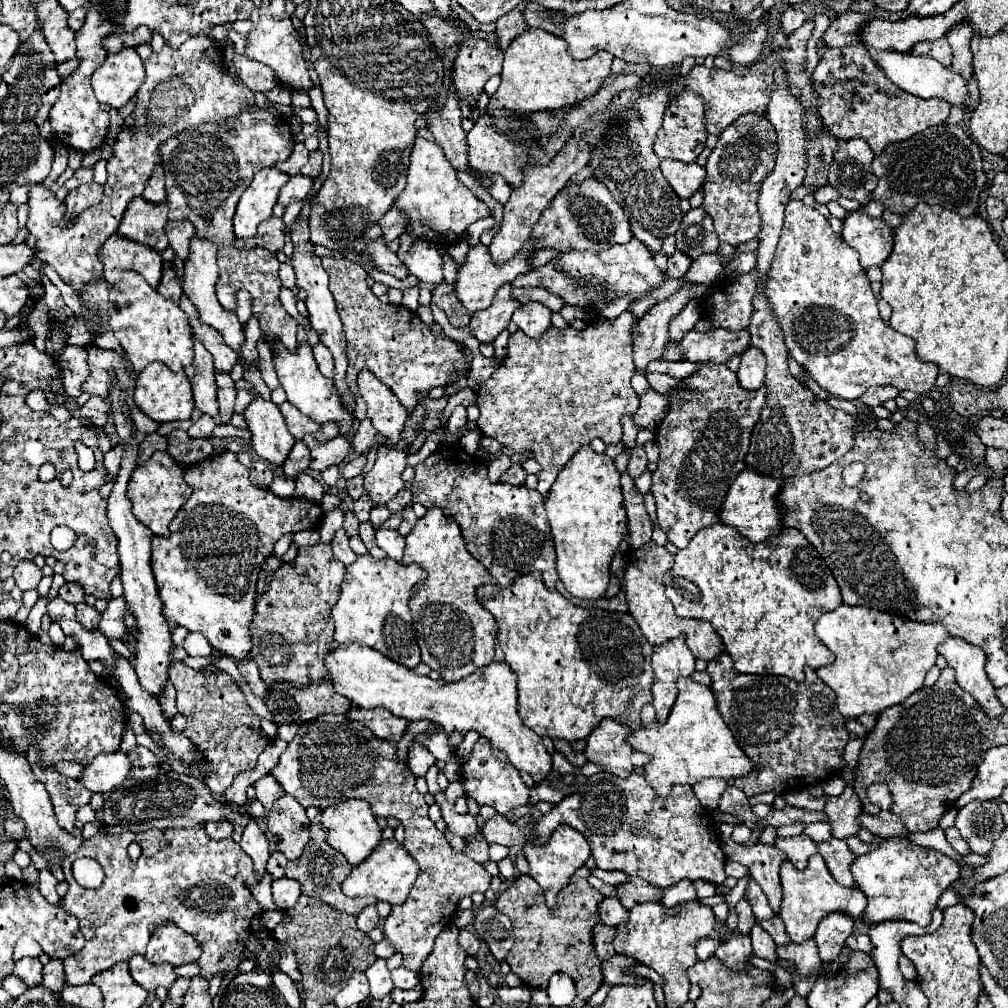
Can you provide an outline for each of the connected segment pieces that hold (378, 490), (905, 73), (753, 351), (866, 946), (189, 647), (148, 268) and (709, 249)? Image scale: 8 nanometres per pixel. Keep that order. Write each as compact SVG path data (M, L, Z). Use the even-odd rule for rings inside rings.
M380 445L376 463L364 477L364 489L368 491L374 505L386 505L404 487L400 473L406 467L406 457L406 451Z
M868 49L870 53L870 59L884 71L884 75L894 83L898 85L902 91L906 93L912 93L916 97L922 97L922 99L930 99L930 97L940 97L944 101L948 101L950 105L960 105L960 107L966 107L966 95L968 95L968 87L966 87L966 81L954 73L952 69L944 67L942 63L934 61L932 57L926 57L926 55L912 55L912 53L898 53L898 51L882 51L882 49Z
M750 347L746 355L742 355L740 369L736 373L738 385L746 391L756 391L764 385L764 369L766 369L766 357L760 353L758 347Z
M858 933L858 935L850 935L848 943L850 949L860 949L860 951L870 951L870 939L866 933Z
M188 633L186 639L184 639L184 643L182 643L182 647L192 657L198 657L198 655L206 657L206 655L210 655L210 645L208 645L206 637L202 637L200 633Z
M112 235L100 249L100 261L104 263L104 279L114 285L122 271L140 273L154 289L162 277L162 257L160 253L146 249L144 245Z
M702 207L690 209L676 233L676 247L690 259L698 259L704 253L716 253L718 245L720 241L706 211Z

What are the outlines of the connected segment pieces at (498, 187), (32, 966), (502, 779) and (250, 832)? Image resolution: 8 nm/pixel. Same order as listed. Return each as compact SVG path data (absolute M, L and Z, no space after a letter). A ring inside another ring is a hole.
M496 175L496 178L491 178L491 180L493 183L489 189L490 194L504 205L510 197L511 187L500 175Z
M22 957L16 961L14 975L18 975L26 985L38 985L42 981L42 963L32 957Z
M478 739L470 751L468 761L462 765L462 785L466 789L466 795L472 797L478 805L490 805L500 815L506 815L510 809L526 805L530 789L522 781L518 769L506 761L506 753L494 749L486 739Z
M253 818L244 827L240 845L250 855L250 859L254 861L256 879L262 881L262 877L266 875L266 863L268 863L268 857L270 857L270 849L268 849L268 841L266 841L264 831L256 825L256 821Z

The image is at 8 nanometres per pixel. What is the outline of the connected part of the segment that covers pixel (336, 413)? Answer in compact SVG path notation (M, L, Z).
M280 343L274 349L278 349L278 351L274 351L274 361L276 361L276 371L278 371L278 377L280 377L280 383L286 391L286 395L288 395L288 401L296 409L300 409L306 417L310 417L312 421L316 421L320 425L326 423L326 421L336 423L340 427L340 435L346 435L352 429L354 413L340 401L340 397L334 389L334 381L322 377L322 373L318 371L310 345L308 343L300 345L296 353L286 351Z

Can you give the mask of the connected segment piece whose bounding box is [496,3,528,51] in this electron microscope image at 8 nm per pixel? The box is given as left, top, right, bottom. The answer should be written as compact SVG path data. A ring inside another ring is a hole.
M526 3L518 5L518 9L506 13L504 17L500 17L496 21L496 33L498 33L498 47L502 47L502 51L508 49L512 37L516 37L518 33L522 33L528 25L526 25L526 19L524 19L524 9L526 9Z

